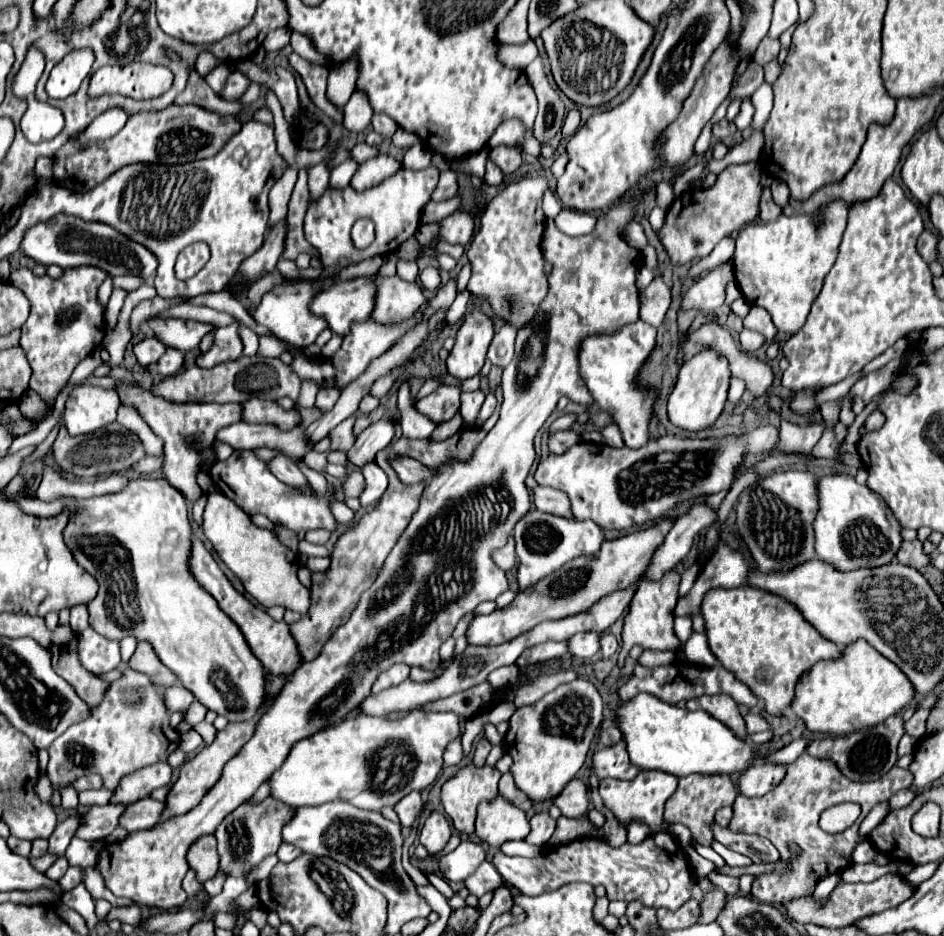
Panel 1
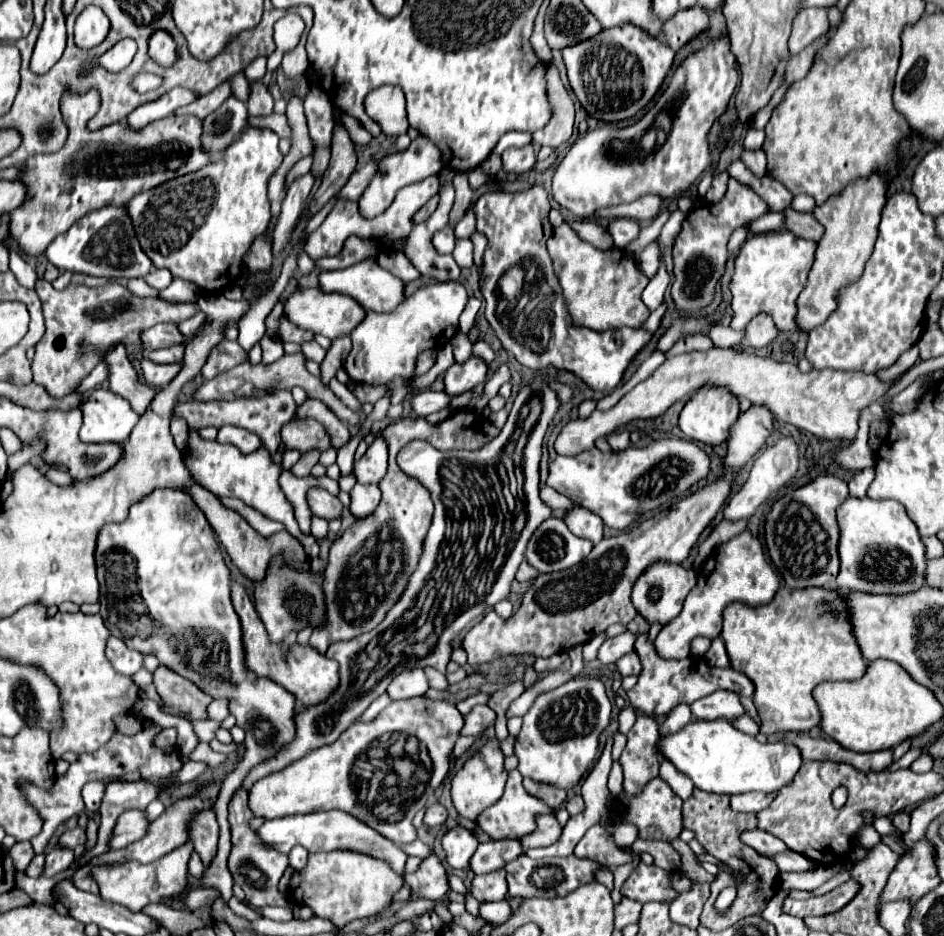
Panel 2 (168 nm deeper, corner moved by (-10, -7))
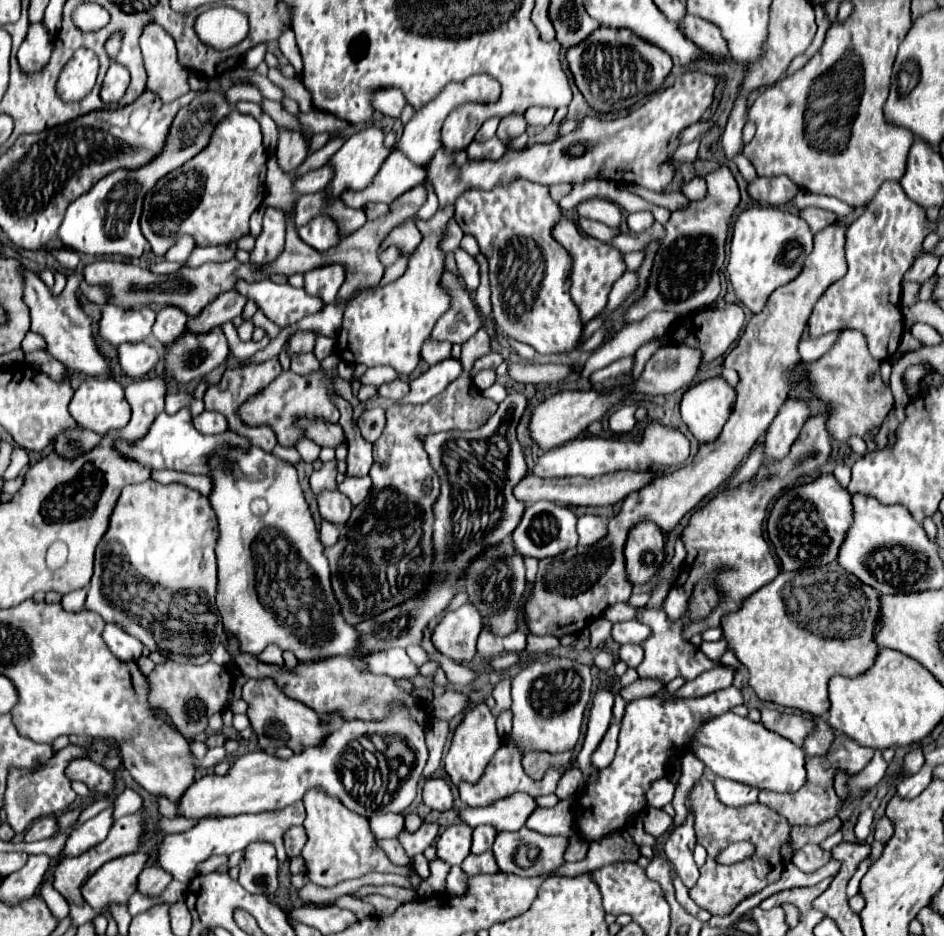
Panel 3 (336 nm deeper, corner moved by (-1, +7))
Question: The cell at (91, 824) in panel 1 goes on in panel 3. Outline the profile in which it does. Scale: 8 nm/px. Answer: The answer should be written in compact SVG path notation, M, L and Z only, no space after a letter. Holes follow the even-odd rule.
M42 817L38 821L32 823L32 827L28 829L24 841L40 841L40 839L46 839L46 837L52 837L56 835L60 829L56 817Z

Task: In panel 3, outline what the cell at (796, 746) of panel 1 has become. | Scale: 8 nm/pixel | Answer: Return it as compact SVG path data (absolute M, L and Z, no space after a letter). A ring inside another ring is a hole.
M724 713L704 721L690 737L690 751L708 769L712 769L714 775L746 783L750 787L792 793L806 783L802 749L798 749L790 739L766 729L762 723L754 723L734 713Z

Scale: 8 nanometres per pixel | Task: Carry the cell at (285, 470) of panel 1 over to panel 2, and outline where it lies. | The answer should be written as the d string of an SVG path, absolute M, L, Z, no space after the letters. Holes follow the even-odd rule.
M311 489L307 493L307 501L309 501L309 507L313 511L313 515L317 517L323 517L327 521L333 521L333 519L341 519L341 513L343 513L343 505L341 501L331 495L329 491L325 489Z

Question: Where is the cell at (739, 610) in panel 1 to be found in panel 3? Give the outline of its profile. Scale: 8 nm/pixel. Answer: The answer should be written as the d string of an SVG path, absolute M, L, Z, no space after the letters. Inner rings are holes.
M836 563L818 569L802 569L798 571L798 581L792 581L790 585L788 583L790 581L784 577L784 573L778 573L774 581L770 581L768 585L752 593L748 599L744 599L738 611L722 617L722 633L738 661L748 669L748 683L762 701L794 707L810 715L824 715L830 707L828 679L832 675L860 675L874 663L876 643L872 641L872 631L876 629L880 613L878 593L872 587L860 583L854 575L850 575Z

